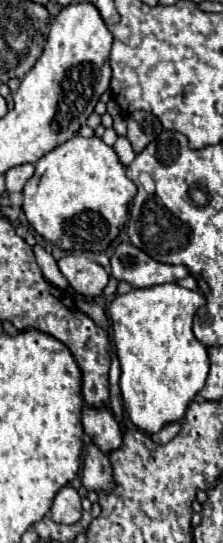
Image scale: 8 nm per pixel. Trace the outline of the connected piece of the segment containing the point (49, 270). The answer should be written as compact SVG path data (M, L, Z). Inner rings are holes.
M36 243L32 249L34 249L34 257L36 257L36 261L38 261L44 277L46 277L52 285L56 285L58 289L66 291L66 289L68 289L68 281L66 281L66 277L62 277L60 269L58 269L58 265L56 265L56 261L54 261L54 257L52 257L50 253L46 253L40 243Z

